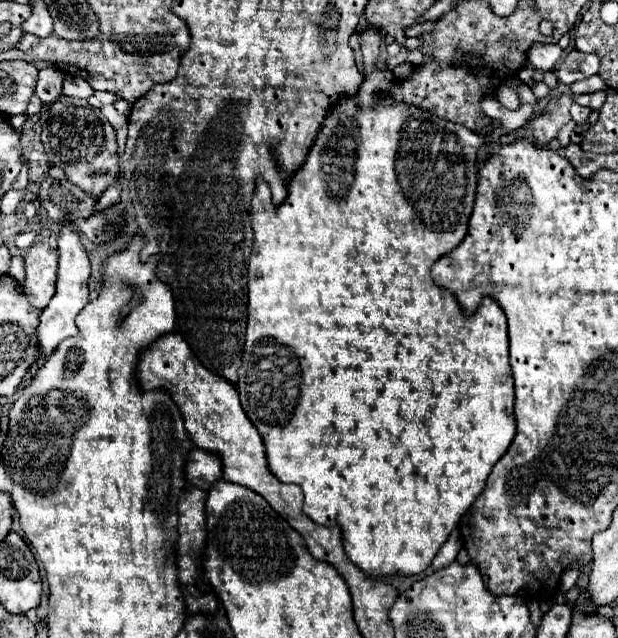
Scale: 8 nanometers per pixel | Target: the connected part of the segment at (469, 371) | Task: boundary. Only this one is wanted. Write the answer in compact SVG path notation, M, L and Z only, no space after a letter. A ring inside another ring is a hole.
M368 29L362 33L362 55L364 55L364 83L360 85L360 91L358 95L342 95L338 97L338 101L328 109L326 113L326 121L324 125L320 127L318 135L316 135L316 141L312 143L308 155L306 155L306 161L300 165L300 169L296 169L296 173L290 177L288 185L286 185L286 191L288 191L288 197L284 199L282 205L272 205L272 193L270 193L270 187L266 181L256 181L256 191L254 191L254 197L252 197L252 229L254 229L254 253L252 253L252 259L250 259L250 267L248 267L248 320L246 329L246 343L244 343L244 355L242 355L242 365L238 369L238 383L236 383L236 389L238 389L238 395L240 395L240 403L248 415L248 419L254 423L254 427L260 431L264 443L266 443L266 457L268 457L268 463L270 463L270 471L284 483L298 483L304 491L304 513L316 521L318 525L340 525L342 527L342 533L344 533L344 551L346 555L352 559L352 563L356 563L364 573L368 575L390 575L390 573L404 573L404 575L416 575L416 573L422 573L434 559L434 555L438 553L438 549L442 547L442 543L446 541L446 537L452 533L452 529L458 525L460 517L466 513L466 509L474 503L474 499L480 495L480 491L484 489L484 483L486 483L486 477L492 469L492 465L506 453L508 445L512 443L514 439L514 433L516 433L516 421L514 421L514 379L512 379L512 371L510 371L510 361L508 361L508 323L506 323L506 315L502 311L502 307L492 299L492 297L486 297L480 307L470 315L464 313L462 305L456 301L456 295L446 289L446 287L440 287L432 281L430 277L430 267L432 263L440 257L440 255L446 255L452 247L456 247L456 243L460 243L460 239L464 237L464 231L466 231L466 225L468 225L468 215L472 213L472 203L474 203L474 193L476 193L476 173L478 173L478 167L476 167L476 153L478 153L478 147L482 145L482 139L470 131L468 127L460 125L460 123L452 123L448 119L440 119L436 115L432 115L430 111L422 111L420 107L416 105L410 105L410 103L396 103L388 91L390 87L396 83L394 75L388 73L388 71L380 71L376 67L376 61L378 61L378 47L380 47L380 33ZM262 339L274 339L278 341L280 345L286 345L290 347L290 355L270 355L270 353L278 353L278 351L266 351L268 355L262 355Z

